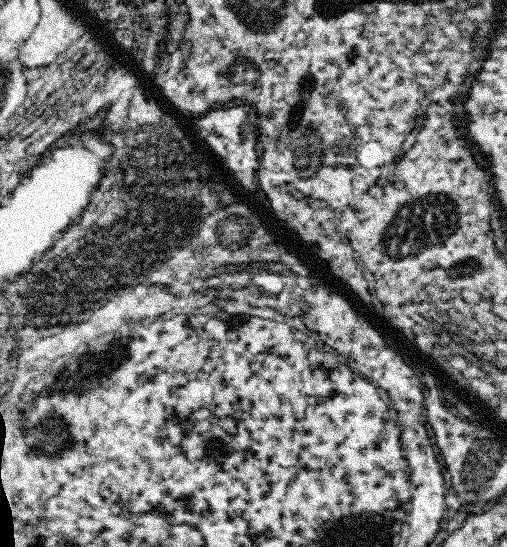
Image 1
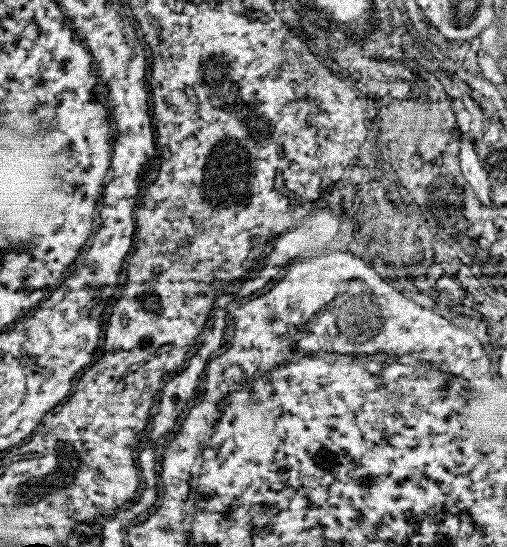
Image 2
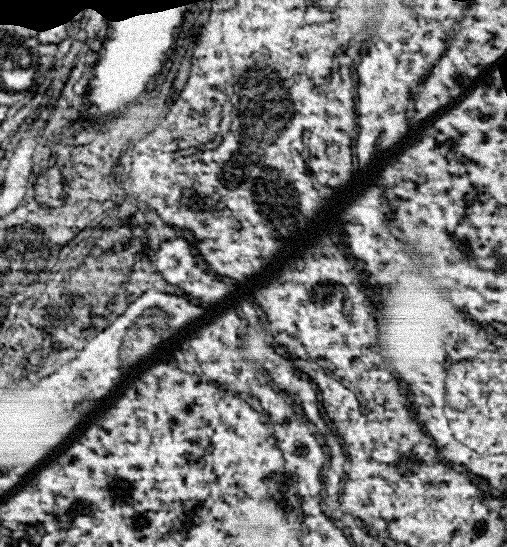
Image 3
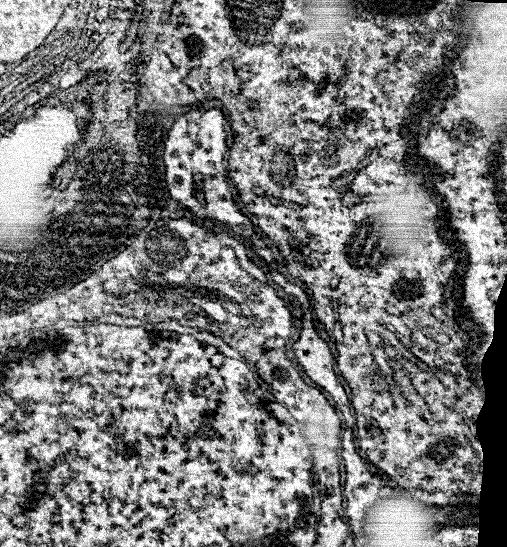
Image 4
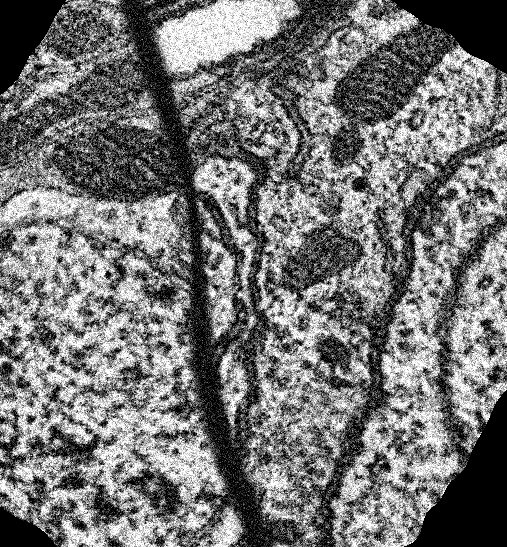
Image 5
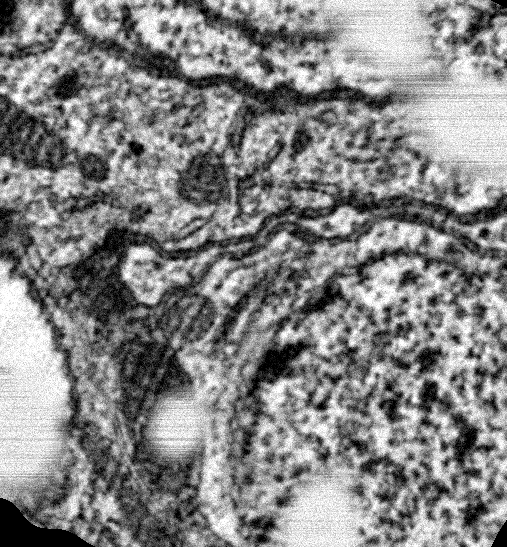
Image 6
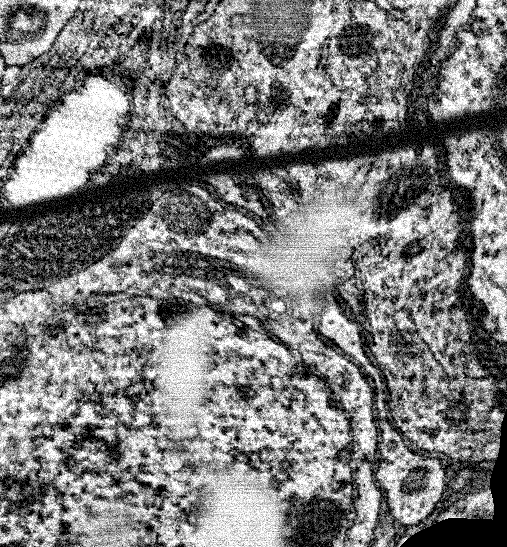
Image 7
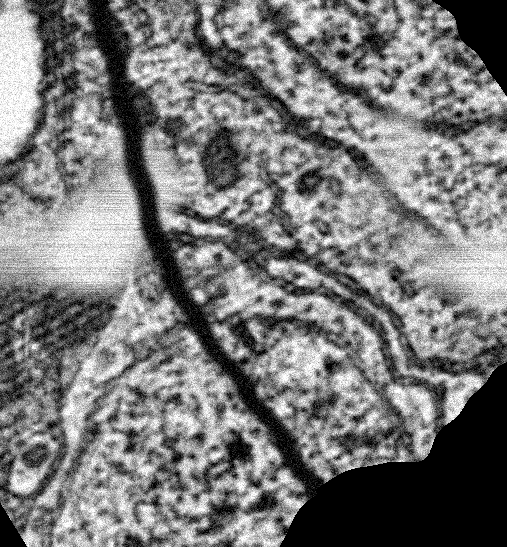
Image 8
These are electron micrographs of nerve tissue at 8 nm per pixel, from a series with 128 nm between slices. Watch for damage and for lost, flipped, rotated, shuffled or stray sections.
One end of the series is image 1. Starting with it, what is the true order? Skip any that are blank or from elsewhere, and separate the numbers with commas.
1, 4, 7, 6, 5, 8, 3, 2

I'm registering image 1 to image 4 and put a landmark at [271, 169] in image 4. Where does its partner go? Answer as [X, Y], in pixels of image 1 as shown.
[295, 177]

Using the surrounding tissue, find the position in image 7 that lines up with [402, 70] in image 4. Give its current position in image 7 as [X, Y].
[419, 57]

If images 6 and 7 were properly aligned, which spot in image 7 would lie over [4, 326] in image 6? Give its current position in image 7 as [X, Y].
[98, 90]

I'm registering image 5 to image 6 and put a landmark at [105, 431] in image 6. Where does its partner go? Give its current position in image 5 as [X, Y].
[118, 102]

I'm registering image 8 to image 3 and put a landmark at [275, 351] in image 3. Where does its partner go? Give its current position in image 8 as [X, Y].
[281, 270]

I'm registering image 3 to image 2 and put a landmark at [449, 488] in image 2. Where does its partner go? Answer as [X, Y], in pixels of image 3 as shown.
[30, 511]

